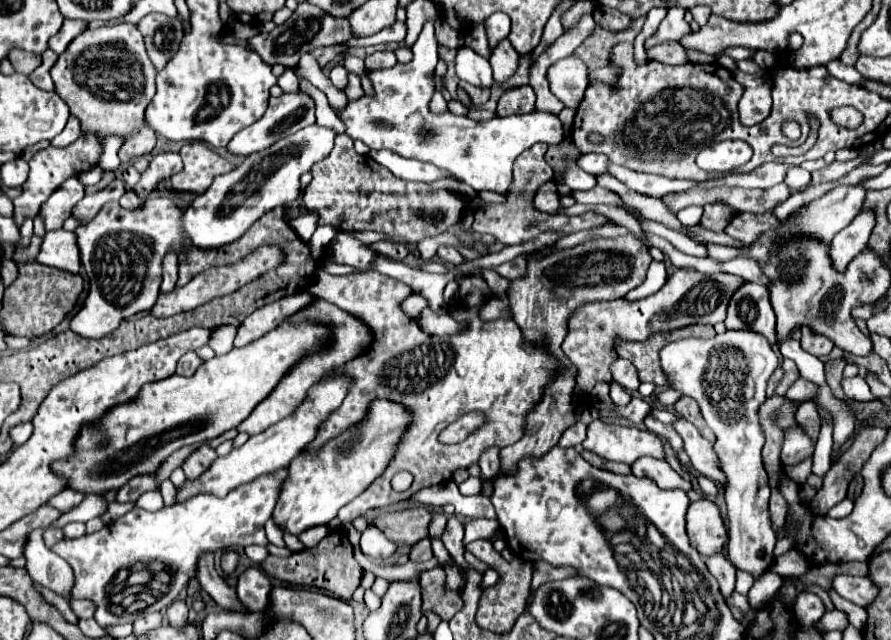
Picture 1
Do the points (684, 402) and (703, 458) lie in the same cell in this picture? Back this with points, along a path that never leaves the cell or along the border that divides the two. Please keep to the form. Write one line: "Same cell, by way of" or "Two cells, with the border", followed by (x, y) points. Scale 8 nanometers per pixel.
Two cells, with the border (675, 415), (687, 418), (698, 428), (700, 434), (708, 442), (713, 443)

